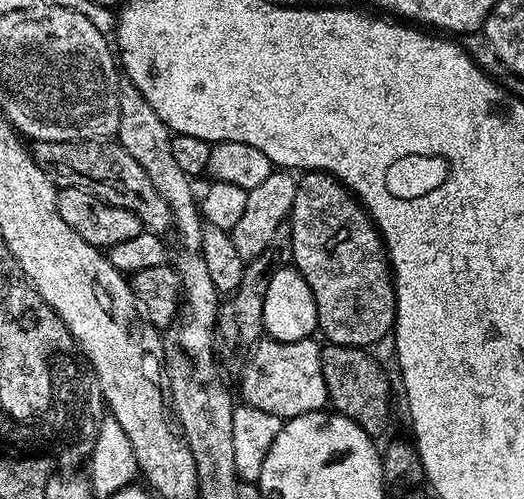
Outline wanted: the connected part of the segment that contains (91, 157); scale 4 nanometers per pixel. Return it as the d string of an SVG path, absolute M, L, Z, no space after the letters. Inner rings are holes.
M119 141L38 142L31 147L31 151L32 159L36 161L38 168L42 168L42 172L46 172L46 176L60 190L82 188L86 192L98 196L98 200L102 200L106 204L126 208L139 216L141 227L149 234L164 236L167 235L167 230L173 229L170 204L166 200L162 200L162 192L158 192L158 188L154 188L154 183L150 181L150 176L146 176L146 168L142 168L142 164L138 164L138 160L134 160L134 156L130 156L130 152L126 152L126 148L122 148Z

